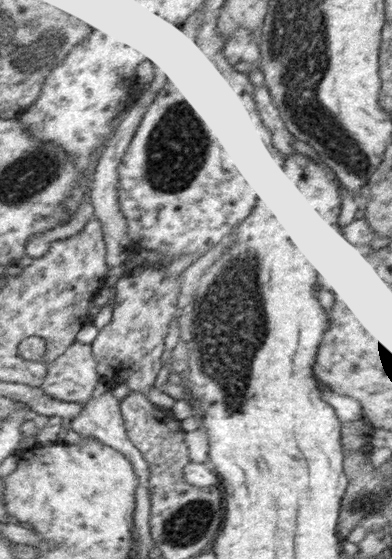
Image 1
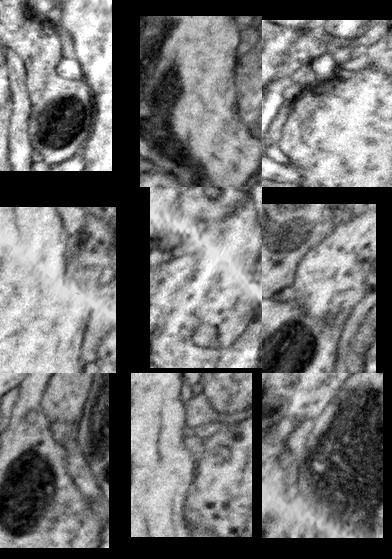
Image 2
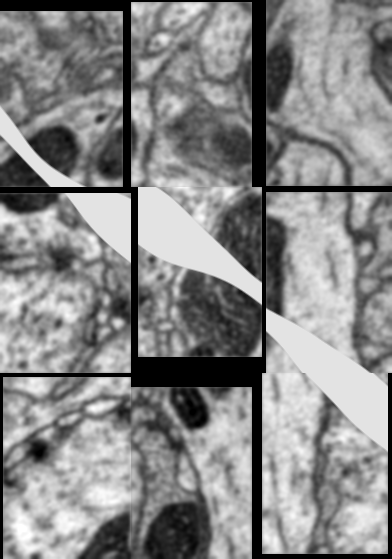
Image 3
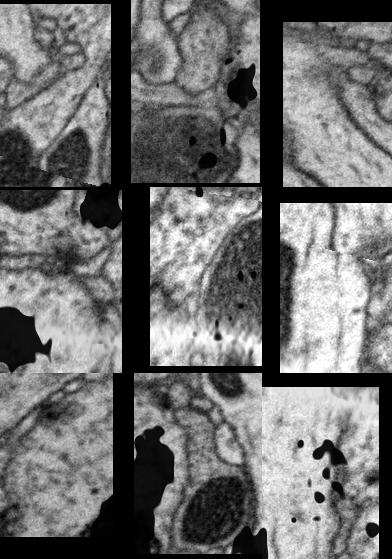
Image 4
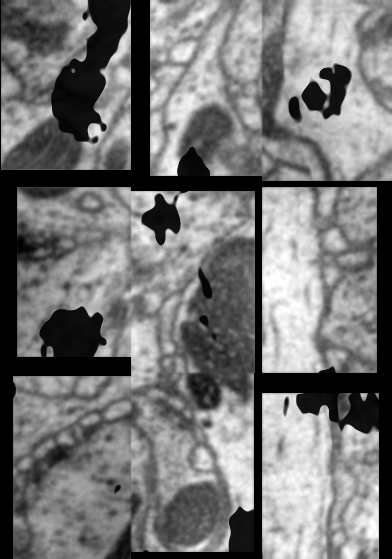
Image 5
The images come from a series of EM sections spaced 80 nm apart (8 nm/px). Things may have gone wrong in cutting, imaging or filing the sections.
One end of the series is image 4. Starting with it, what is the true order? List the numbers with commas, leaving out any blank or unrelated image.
4, 3, 5, 2, 1

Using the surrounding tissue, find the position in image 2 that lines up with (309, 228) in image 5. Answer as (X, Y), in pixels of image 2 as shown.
(177, 401)

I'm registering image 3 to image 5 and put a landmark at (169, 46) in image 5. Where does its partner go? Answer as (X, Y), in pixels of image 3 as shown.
(147, 34)

